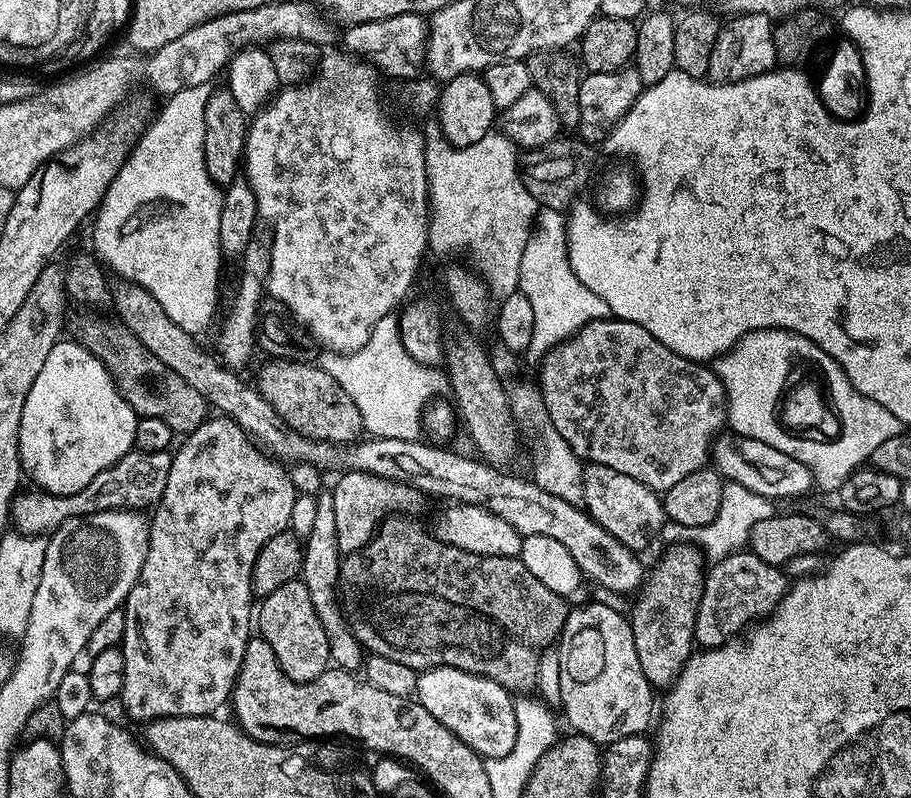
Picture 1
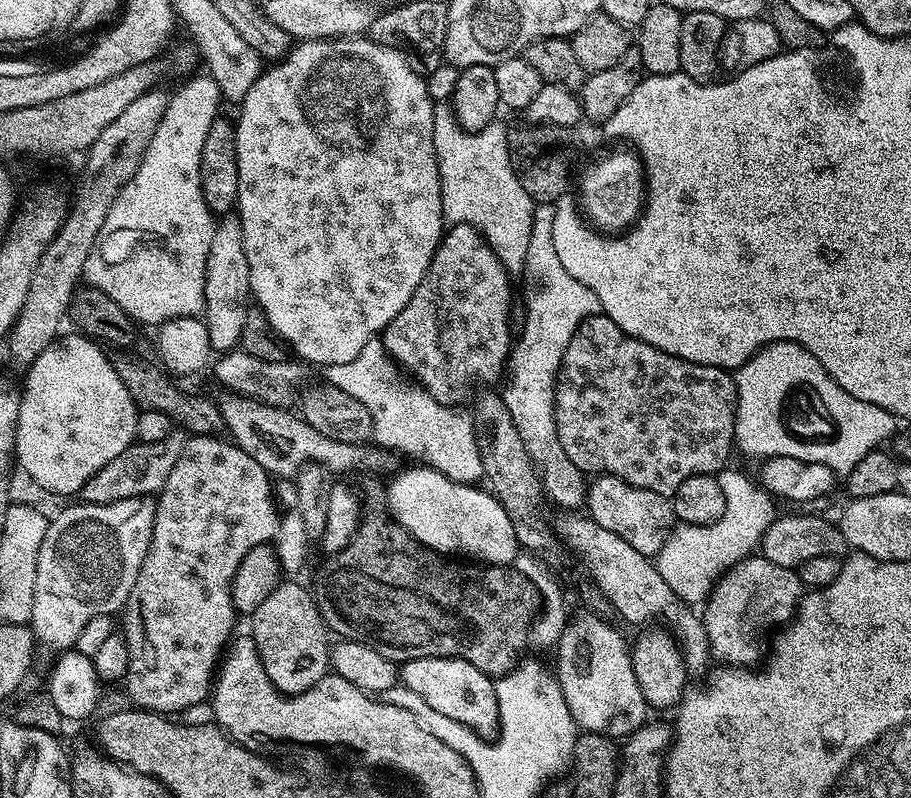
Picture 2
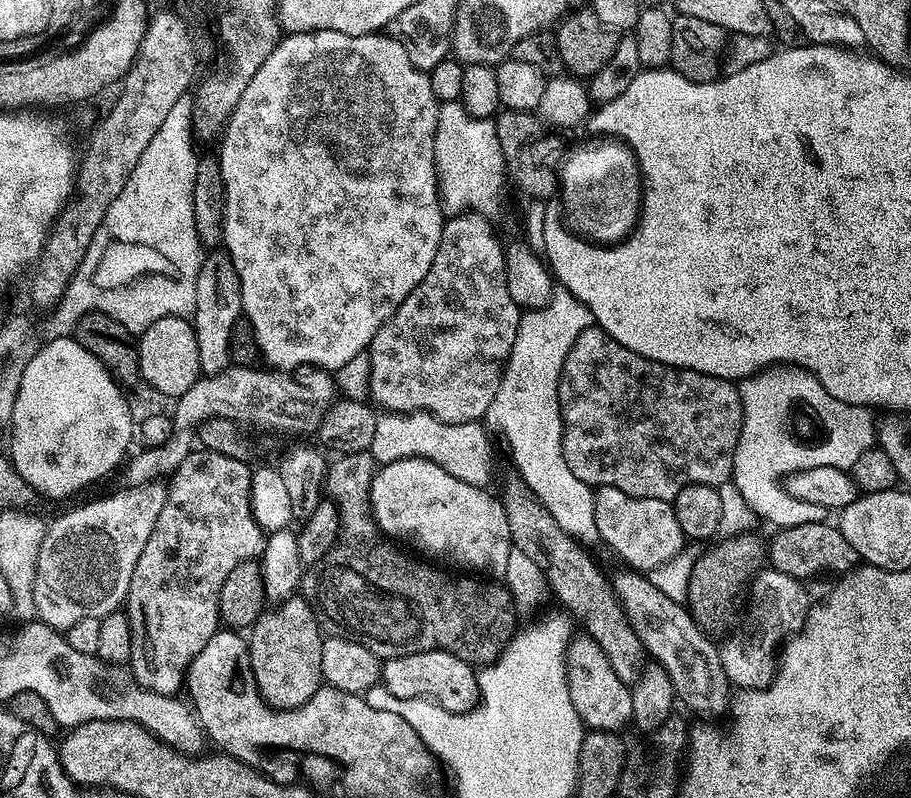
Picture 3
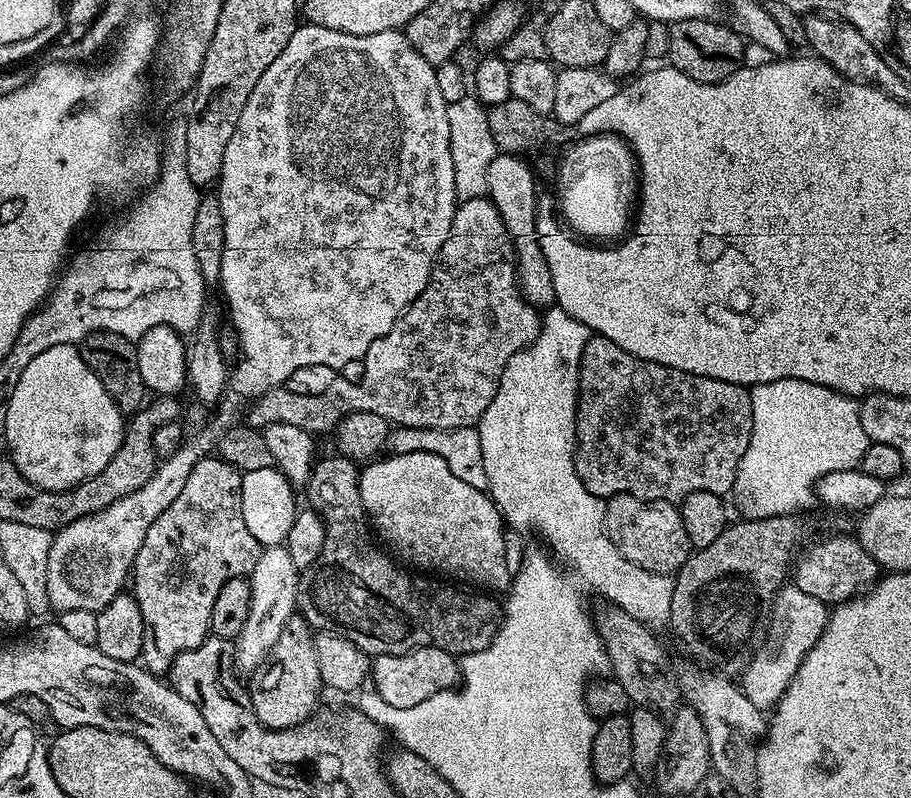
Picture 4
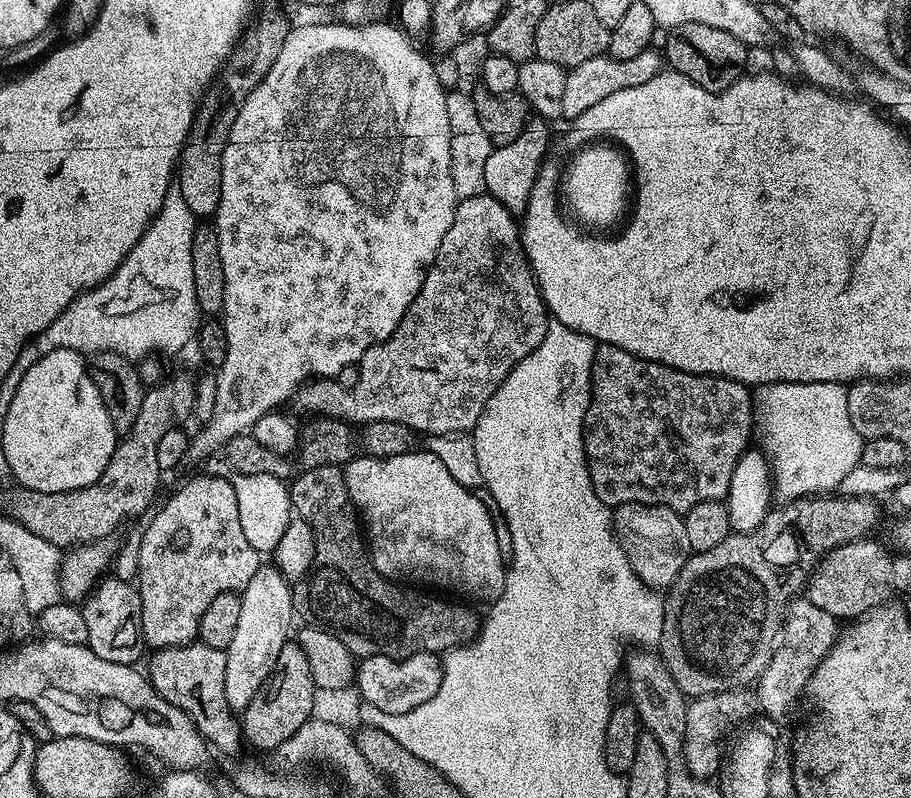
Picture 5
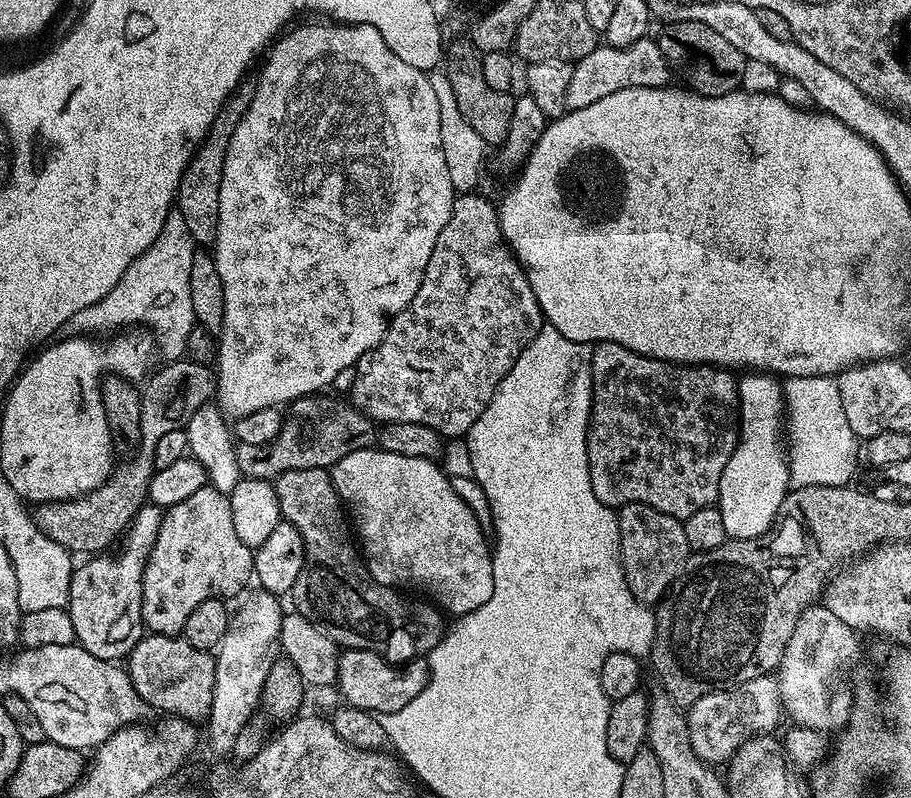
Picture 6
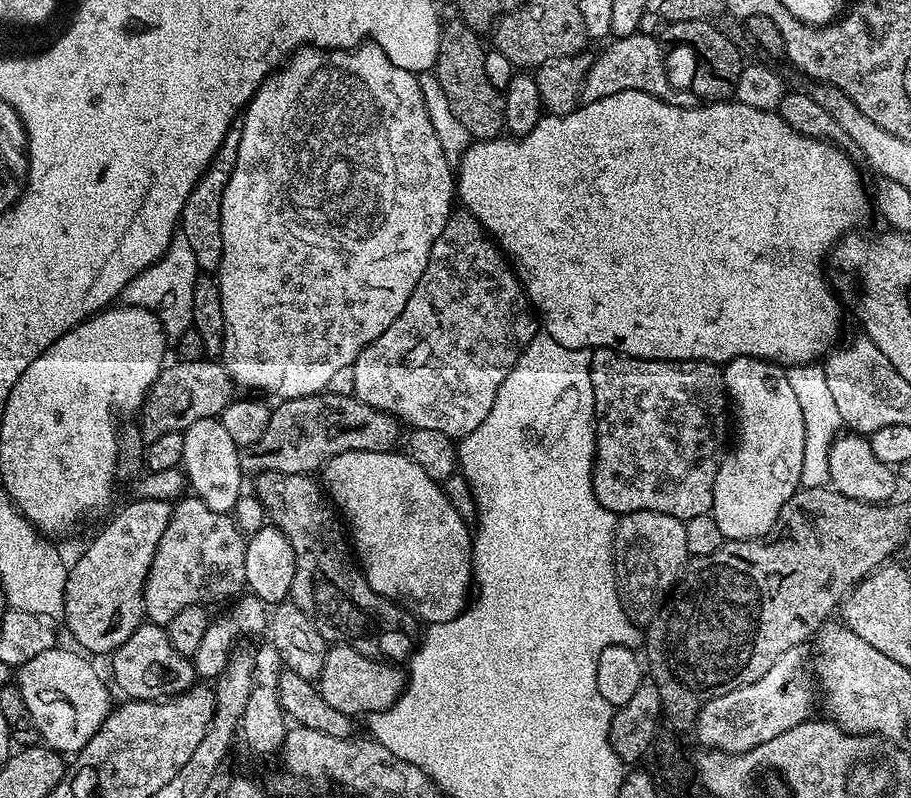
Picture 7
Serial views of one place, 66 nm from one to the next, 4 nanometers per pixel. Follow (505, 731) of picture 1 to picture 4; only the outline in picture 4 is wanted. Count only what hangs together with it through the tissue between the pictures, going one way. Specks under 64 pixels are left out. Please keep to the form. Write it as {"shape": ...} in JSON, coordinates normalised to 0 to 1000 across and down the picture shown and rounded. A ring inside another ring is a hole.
{"shape":[[[457,812],[436,822],[415,822],[406,832],[407,861],[422,880],[434,887],[459,885],[476,870],[493,866],[502,856],[504,845],[502,823],[484,812]]]}

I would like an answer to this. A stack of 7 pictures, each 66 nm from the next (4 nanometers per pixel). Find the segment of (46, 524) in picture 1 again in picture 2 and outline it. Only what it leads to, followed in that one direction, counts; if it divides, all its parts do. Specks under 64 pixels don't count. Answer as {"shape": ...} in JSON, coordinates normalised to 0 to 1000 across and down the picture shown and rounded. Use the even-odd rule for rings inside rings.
{"shape":[[[191,539],[178,554],[147,554],[125,579],[117,581],[111,591],[103,594],[99,604],[86,618],[93,632],[119,632],[134,629],[135,625],[170,623],[182,609],[182,599],[191,590],[191,584],[200,574],[204,555],[201,540]]]}

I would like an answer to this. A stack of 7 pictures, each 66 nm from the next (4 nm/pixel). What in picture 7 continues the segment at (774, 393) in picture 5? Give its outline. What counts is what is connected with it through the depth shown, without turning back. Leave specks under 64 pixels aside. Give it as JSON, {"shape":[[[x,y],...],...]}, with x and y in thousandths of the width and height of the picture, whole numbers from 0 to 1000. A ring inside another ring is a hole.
{"shape":[[[899,455],[868,457],[864,469],[867,485],[876,499],[876,509],[880,509],[880,529],[885,534],[885,564],[880,574],[878,605],[885,612],[903,612],[911,603],[911,559],[924,541],[919,506],[914,503],[907,469]]]}

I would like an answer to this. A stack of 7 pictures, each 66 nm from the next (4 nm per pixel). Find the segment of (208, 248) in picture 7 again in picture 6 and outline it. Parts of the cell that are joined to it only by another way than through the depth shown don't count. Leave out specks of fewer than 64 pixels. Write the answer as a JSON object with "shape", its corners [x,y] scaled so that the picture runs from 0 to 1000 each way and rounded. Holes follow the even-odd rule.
{"shape":[[[257,118],[254,124],[246,129],[246,137],[239,143],[228,170],[202,216],[198,237],[193,244],[192,259],[200,268],[200,276],[204,278],[204,286],[209,288],[212,302],[220,308],[233,308],[237,303],[237,294],[239,293],[239,238],[244,238],[246,199],[252,183],[252,173],[277,127],[276,119],[263,119]]]}

